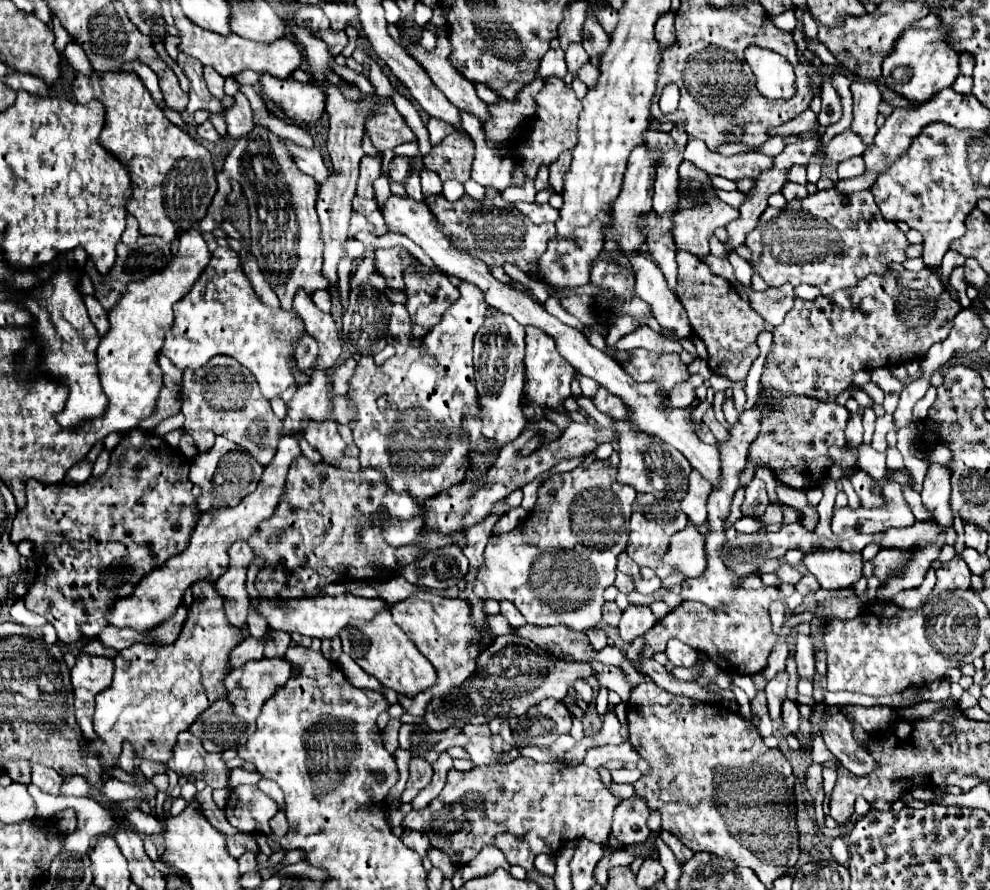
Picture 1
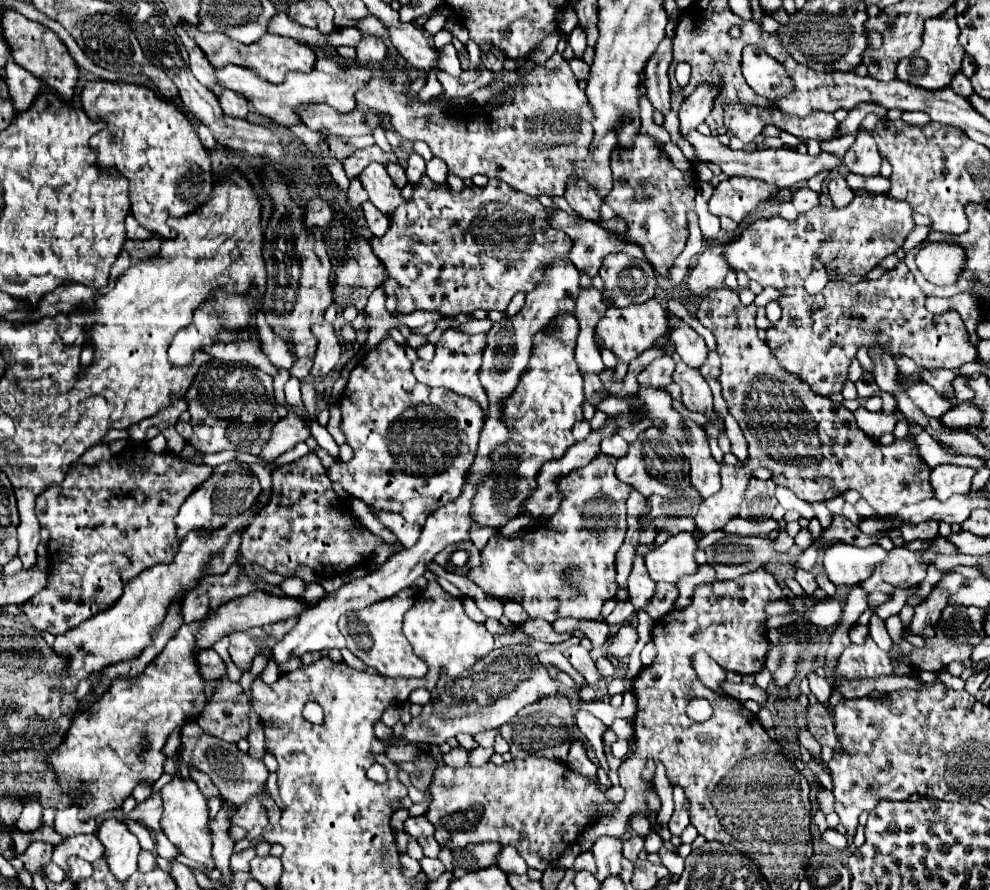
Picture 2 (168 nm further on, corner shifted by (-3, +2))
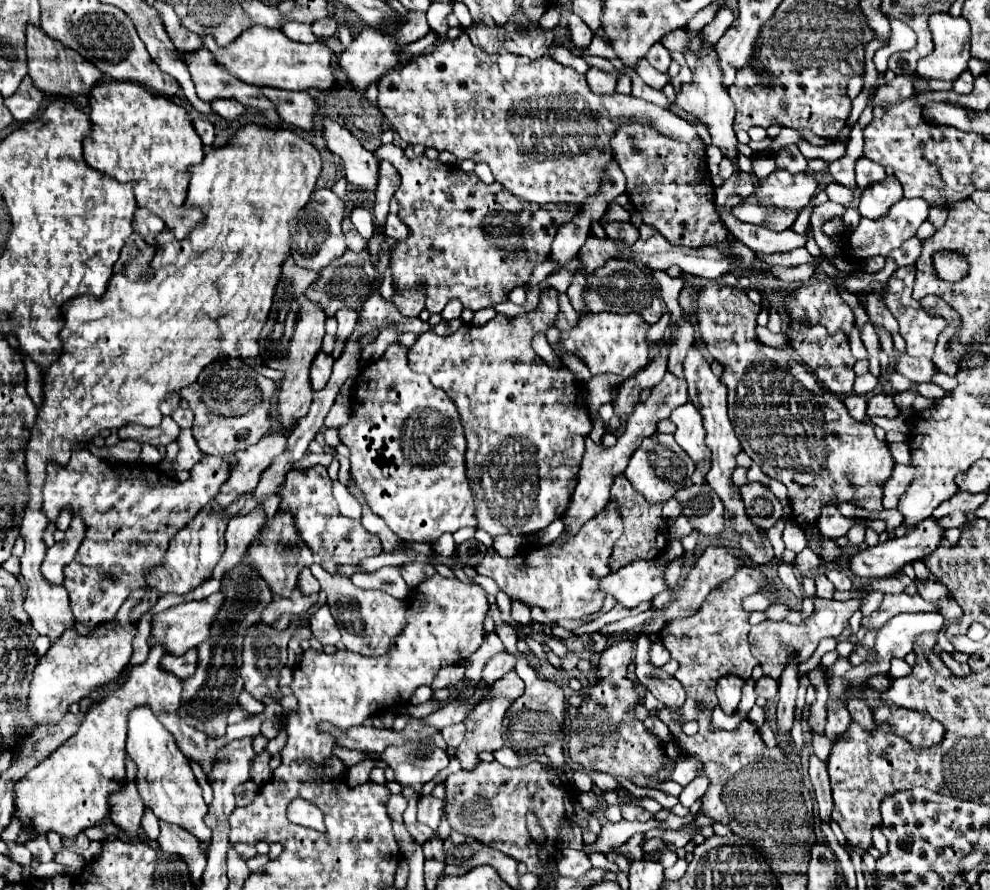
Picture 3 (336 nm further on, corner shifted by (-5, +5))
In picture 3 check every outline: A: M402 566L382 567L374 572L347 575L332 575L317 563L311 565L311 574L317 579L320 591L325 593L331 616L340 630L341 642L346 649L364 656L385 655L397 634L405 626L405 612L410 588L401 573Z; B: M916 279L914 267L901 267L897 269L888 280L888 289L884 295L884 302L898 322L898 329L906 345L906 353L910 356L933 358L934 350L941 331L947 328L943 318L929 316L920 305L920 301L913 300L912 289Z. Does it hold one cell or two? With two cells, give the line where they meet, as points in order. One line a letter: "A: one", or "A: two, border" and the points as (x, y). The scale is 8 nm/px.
A: two, border (350, 577), (357, 586), (378, 589), (406, 602)
B: one

